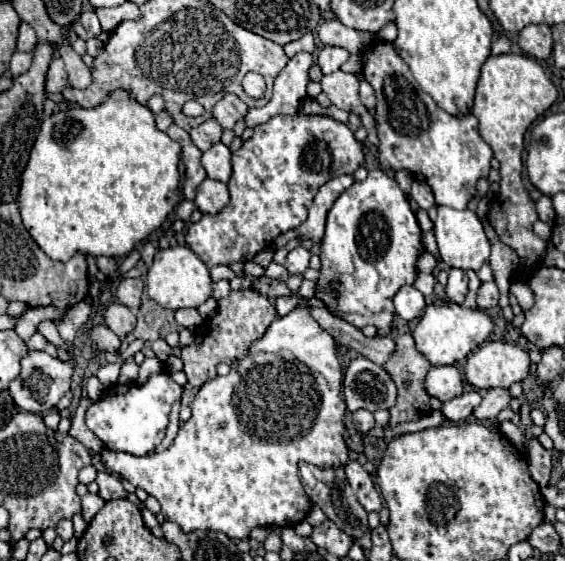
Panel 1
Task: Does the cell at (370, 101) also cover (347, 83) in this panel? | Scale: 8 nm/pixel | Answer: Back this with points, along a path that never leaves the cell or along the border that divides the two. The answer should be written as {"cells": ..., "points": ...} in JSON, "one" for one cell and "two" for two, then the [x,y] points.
{"cells":"two","points":[[360,80],[359,97],[362,101],[362,104],[364,104],[364,106],[369,110]]}

